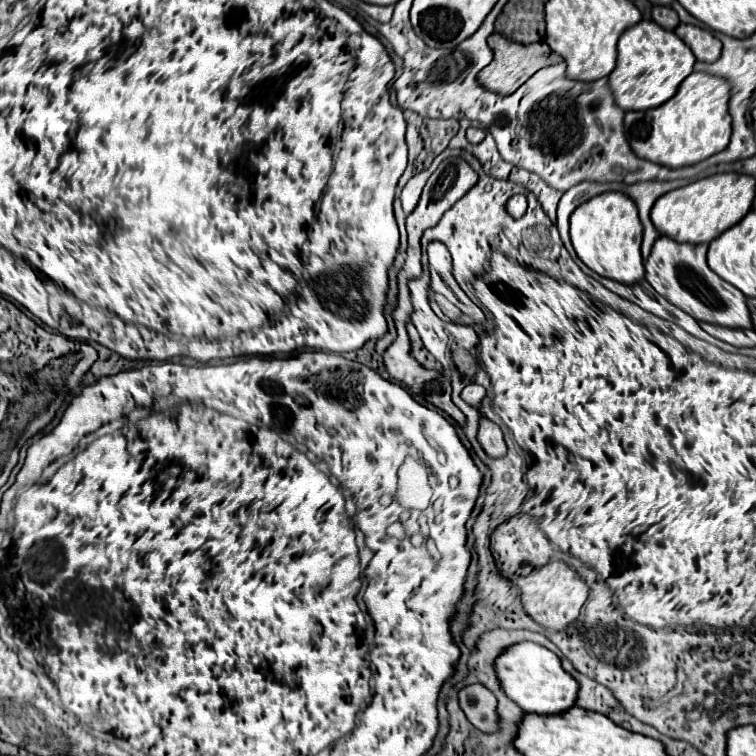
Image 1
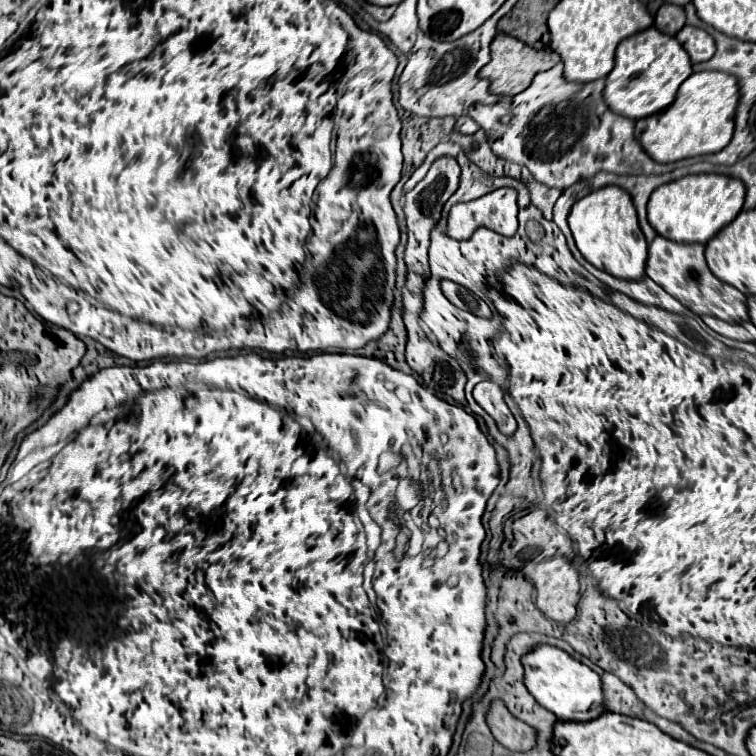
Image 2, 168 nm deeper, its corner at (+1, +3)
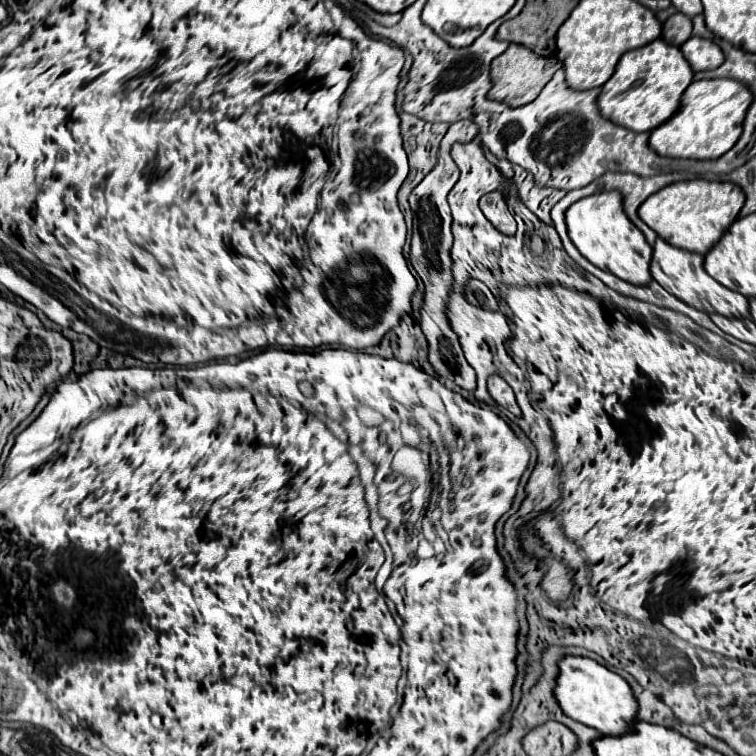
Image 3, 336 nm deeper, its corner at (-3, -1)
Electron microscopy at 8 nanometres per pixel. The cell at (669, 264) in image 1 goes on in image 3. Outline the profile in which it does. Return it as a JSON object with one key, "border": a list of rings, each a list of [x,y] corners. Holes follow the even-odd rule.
{"border":[[[661,237],[657,239],[657,243],[653,247],[651,275],[665,291],[675,295],[677,299],[683,299],[689,307],[695,307],[703,313],[709,313],[709,315],[711,313],[723,313],[723,317],[747,317],[747,319],[751,317],[749,301],[743,295],[723,287],[713,277],[709,277],[705,267],[703,267],[703,257],[699,253],[677,249],[671,243],[663,241]]]}

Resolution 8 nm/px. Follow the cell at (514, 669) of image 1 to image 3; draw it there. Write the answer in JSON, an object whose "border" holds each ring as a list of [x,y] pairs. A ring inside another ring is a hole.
{"border":[[[573,655],[559,659],[559,677],[555,679],[553,693],[567,717],[593,727],[603,735],[627,733],[637,717],[637,701],[627,681],[593,659]]]}

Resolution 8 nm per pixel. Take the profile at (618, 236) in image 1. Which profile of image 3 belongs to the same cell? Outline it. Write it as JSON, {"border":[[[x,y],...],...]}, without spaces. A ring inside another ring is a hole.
{"border":[[[619,191],[595,193],[573,203],[567,209],[567,229],[573,245],[595,267],[609,271],[633,285],[647,285],[651,281],[649,261],[653,249],[645,241],[643,233],[635,231],[635,225],[623,209],[623,197]]]}

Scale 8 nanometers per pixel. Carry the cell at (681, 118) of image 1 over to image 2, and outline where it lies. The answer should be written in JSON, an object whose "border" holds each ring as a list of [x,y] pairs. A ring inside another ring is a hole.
{"border":[[[701,71],[689,75],[677,91],[677,99],[663,111],[639,119],[635,137],[659,163],[673,163],[685,157],[721,151],[733,137],[739,87],[733,75],[721,71]]]}

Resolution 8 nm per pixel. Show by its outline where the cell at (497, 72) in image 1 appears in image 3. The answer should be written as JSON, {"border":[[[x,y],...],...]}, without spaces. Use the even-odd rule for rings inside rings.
{"border":[[[511,43],[507,47],[505,53],[501,53],[499,57],[493,59],[491,63],[491,91],[489,91],[489,99],[495,99],[495,101],[503,101],[507,103],[509,107],[519,107],[519,105],[525,105],[529,101],[533,101],[541,89],[547,85],[547,81],[553,77],[553,73],[561,69],[561,61],[557,57],[541,57],[537,53],[533,53],[531,49],[523,47],[523,45],[517,45],[517,43]]]}

